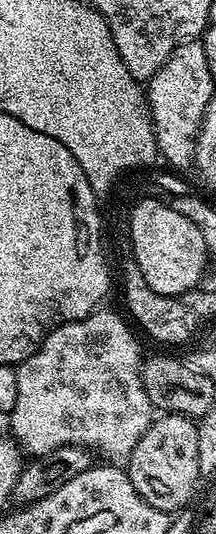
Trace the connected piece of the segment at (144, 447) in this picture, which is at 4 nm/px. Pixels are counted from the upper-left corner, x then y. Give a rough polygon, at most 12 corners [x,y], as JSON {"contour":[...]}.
{"contour":[[163,413],[126,456],[153,509],[190,495],[199,424]]}

